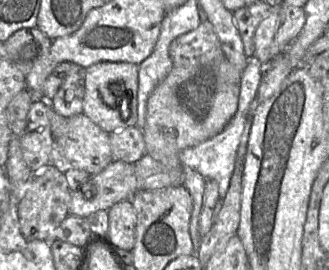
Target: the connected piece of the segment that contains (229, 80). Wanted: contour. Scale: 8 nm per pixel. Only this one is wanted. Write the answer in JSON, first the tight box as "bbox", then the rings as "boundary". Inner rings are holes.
{"bbox":[141,60,242,169],"boundary":[[[224,60],[219,68],[216,88],[210,100],[207,113],[202,117],[192,115],[183,105],[179,91],[180,76],[170,73],[156,86],[147,101],[146,122],[141,129],[146,154],[163,164],[167,169],[182,167],[179,153],[186,148],[194,147],[220,134],[232,120],[238,110],[242,73],[230,61]]]}

